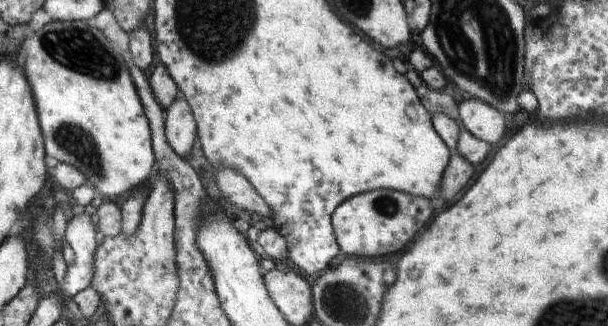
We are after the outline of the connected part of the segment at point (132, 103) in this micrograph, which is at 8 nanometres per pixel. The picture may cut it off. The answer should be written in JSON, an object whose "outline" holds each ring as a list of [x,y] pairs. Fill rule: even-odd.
{"outline":[[[51,20],[25,39],[18,57],[30,83],[46,156],[82,171],[97,193],[121,201],[151,180],[156,164],[144,115],[124,52],[85,21]]]}

